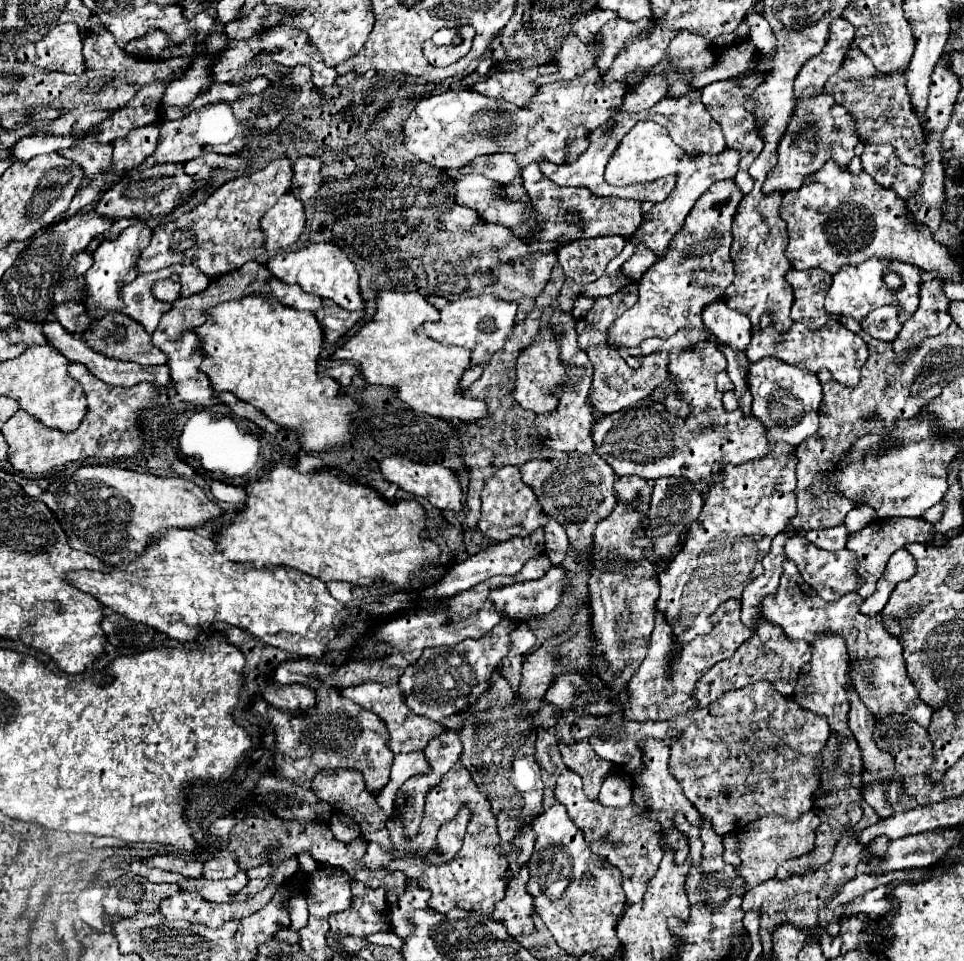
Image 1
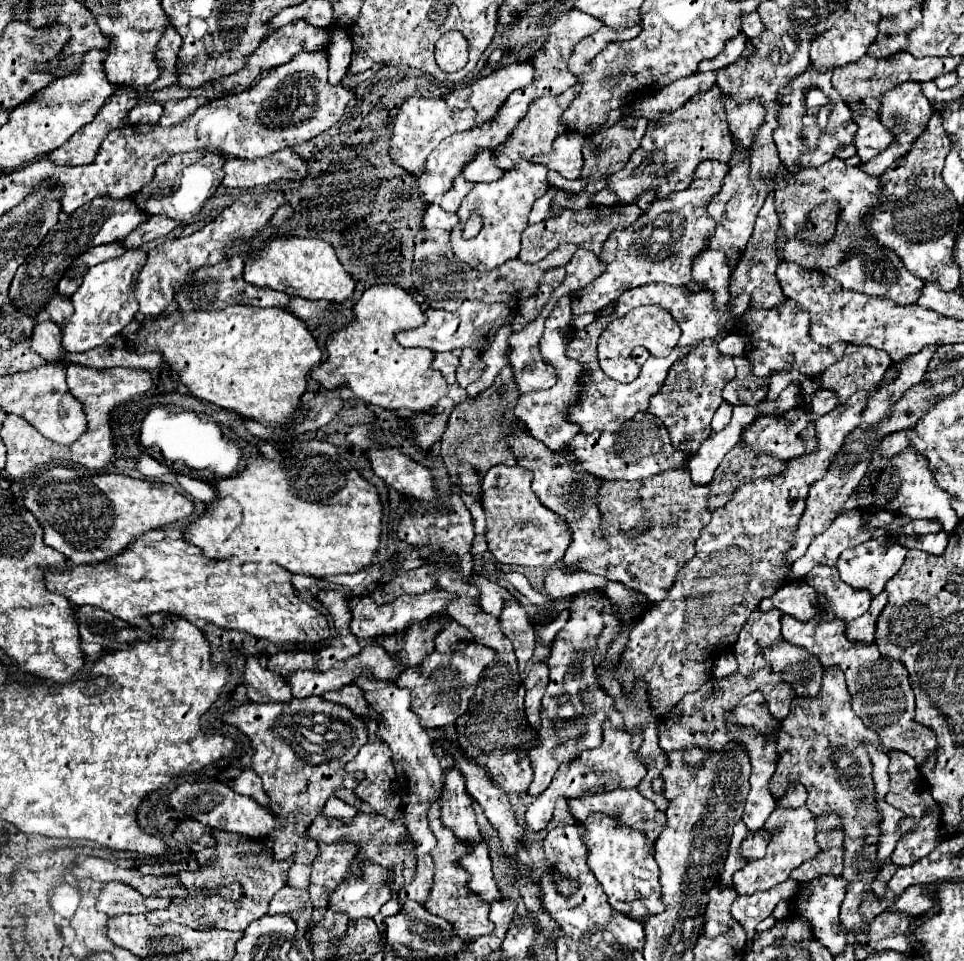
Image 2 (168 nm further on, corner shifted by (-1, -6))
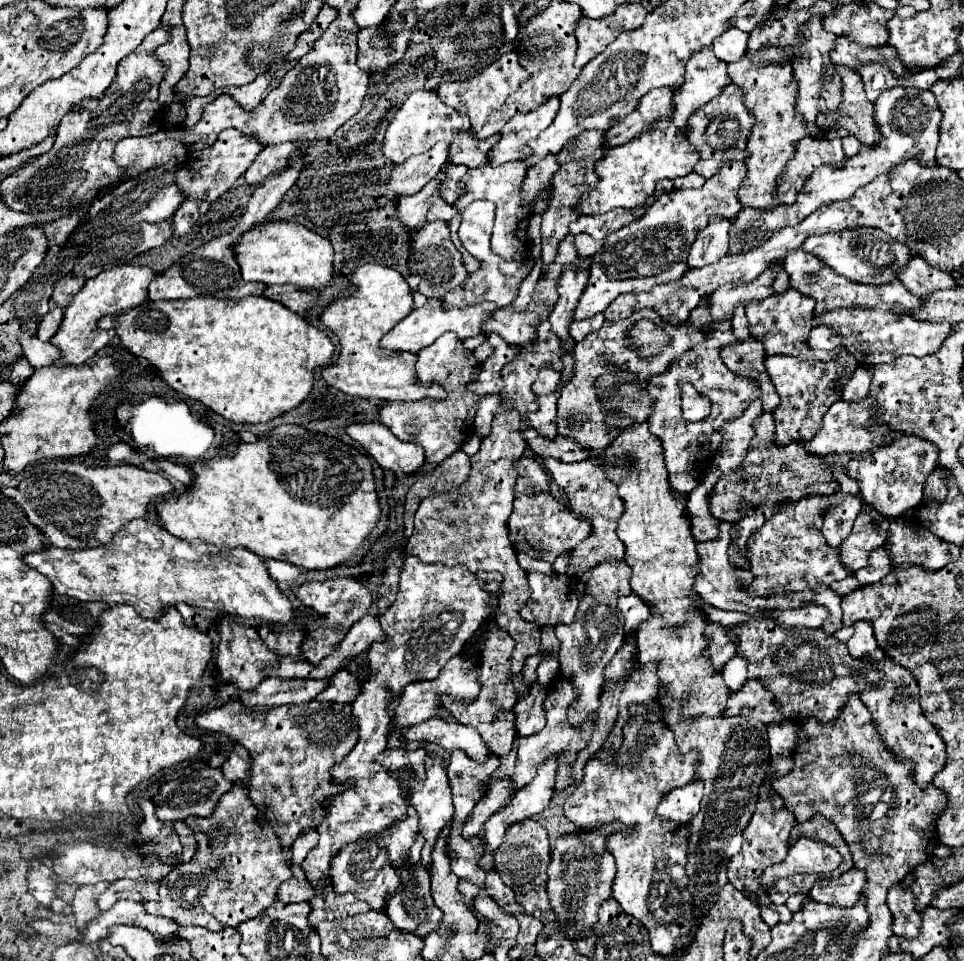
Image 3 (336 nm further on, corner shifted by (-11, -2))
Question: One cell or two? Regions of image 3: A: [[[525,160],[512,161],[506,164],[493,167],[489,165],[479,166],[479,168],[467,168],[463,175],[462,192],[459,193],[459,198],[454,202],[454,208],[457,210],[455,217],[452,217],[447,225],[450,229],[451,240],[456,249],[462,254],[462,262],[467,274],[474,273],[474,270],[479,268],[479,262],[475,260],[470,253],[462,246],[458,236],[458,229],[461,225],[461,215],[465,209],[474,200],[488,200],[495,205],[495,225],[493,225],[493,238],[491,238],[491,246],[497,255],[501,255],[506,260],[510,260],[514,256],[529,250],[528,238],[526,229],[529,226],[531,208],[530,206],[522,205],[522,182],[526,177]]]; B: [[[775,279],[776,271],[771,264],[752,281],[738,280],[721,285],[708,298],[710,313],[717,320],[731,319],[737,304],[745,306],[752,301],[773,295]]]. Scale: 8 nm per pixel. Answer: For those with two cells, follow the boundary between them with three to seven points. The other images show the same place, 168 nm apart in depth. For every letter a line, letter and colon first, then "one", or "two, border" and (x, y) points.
A: one
B: one

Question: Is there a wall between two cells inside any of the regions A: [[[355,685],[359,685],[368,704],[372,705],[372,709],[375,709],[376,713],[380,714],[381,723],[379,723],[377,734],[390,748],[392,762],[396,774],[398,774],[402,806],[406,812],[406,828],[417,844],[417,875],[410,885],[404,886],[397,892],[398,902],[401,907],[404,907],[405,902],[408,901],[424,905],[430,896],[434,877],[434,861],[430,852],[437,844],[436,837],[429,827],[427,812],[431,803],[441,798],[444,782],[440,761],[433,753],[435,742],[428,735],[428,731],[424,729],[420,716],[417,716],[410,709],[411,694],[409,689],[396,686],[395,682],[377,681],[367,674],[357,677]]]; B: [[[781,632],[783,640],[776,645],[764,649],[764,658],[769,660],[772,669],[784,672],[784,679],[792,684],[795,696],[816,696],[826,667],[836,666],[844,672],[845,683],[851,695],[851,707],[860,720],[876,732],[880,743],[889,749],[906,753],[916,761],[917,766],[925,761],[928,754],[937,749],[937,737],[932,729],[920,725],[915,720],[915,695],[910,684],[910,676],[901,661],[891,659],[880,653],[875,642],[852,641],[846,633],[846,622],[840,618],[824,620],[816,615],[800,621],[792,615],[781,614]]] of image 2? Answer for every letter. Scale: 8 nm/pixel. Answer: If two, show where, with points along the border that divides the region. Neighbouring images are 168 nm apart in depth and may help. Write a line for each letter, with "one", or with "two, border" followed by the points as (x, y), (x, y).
A: one
B: two, border (783, 640), (803, 648), (825, 667)

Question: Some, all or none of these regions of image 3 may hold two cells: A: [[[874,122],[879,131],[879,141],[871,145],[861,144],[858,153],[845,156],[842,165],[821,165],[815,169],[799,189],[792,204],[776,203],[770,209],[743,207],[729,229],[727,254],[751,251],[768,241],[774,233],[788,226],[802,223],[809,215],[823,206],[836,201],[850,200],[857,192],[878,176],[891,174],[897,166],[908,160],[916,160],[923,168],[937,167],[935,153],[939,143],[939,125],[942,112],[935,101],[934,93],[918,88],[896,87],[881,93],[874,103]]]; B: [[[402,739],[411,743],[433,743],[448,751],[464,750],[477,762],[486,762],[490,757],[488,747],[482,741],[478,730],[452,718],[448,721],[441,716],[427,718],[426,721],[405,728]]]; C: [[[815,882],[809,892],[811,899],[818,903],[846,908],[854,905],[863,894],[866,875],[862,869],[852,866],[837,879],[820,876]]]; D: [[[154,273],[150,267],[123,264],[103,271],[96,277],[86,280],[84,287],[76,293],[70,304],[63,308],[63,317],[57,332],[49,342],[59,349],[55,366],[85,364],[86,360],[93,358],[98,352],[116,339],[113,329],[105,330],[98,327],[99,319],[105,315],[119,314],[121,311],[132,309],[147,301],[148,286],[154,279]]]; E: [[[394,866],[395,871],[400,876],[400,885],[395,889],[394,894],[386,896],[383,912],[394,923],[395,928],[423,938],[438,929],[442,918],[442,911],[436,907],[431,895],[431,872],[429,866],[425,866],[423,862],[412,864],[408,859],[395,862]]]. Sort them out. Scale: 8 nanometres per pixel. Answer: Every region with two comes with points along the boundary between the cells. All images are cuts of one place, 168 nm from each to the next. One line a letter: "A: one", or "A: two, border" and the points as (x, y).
A: one
B: one
C: one
D: one
E: one

